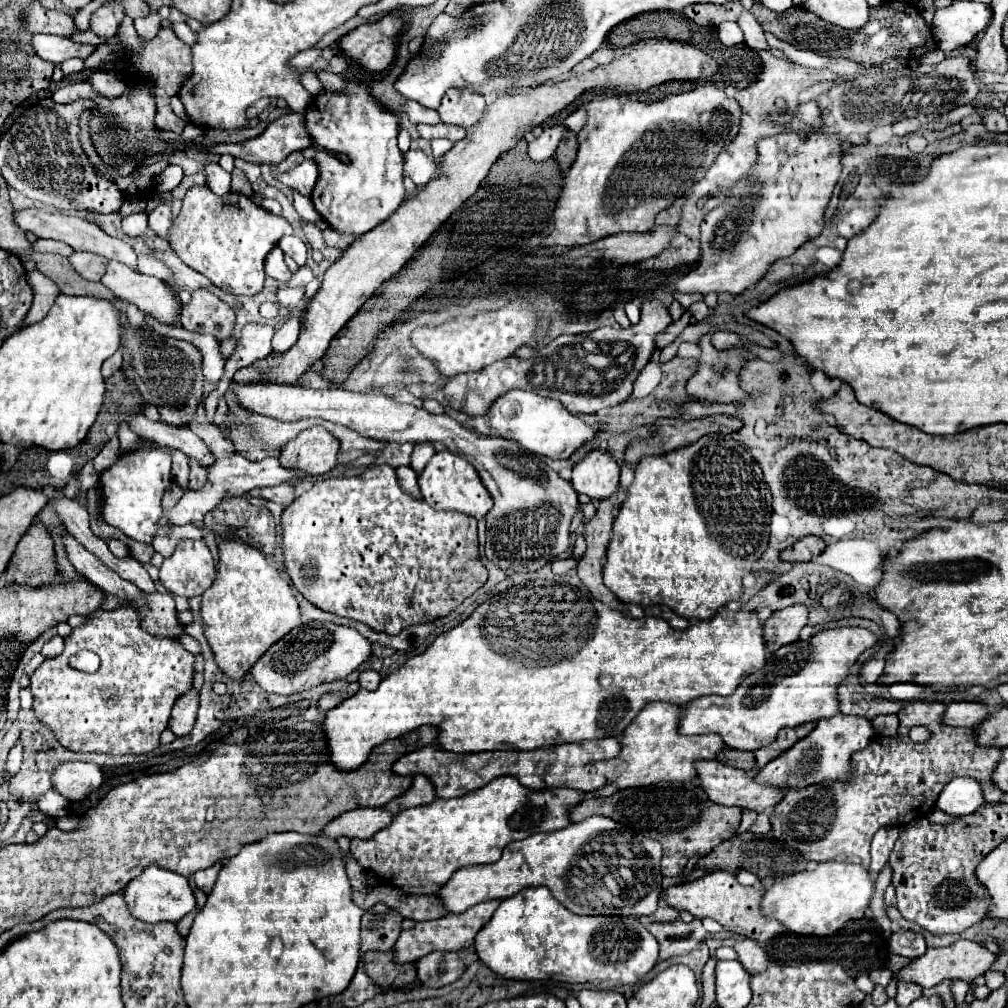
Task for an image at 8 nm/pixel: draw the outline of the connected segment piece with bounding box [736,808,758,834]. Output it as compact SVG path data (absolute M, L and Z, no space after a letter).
M744 808L742 810L742 819L741 824L736 832L736 834L742 834L742 832L746 832L752 824L755 822L757 818L757 813L753 810L750 810L748 808Z

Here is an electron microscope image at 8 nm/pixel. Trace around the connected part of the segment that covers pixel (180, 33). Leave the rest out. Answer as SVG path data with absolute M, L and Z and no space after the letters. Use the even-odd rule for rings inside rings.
M176 22L176 24L172 24L172 30L174 30L174 34L176 34L182 42L186 42L188 46L192 46L192 42L196 42L196 34L188 28L186 22Z

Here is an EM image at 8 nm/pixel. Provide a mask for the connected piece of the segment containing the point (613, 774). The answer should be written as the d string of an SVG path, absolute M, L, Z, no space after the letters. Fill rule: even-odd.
M650 702L640 710L636 722L628 726L622 738L622 750L614 760L599 761L594 764L594 770L606 774L608 782L614 782L618 788L628 786L650 786L660 780L668 782L688 782L696 776L694 762L698 758L714 760L718 752L724 748L724 740L718 734L706 736L682 736L678 732L680 718L684 708L670 702Z

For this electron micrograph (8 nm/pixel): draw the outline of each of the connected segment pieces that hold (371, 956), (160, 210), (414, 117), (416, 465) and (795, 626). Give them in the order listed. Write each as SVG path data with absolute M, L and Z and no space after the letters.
M372 950L366 952L364 964L368 970L368 976L374 978L376 984L388 990L396 990L402 986L408 986L416 980L416 966L414 964L396 964L394 962L394 950Z
M162 202L160 206L156 206L156 208L150 212L150 216L148 216L148 226L150 226L160 238L168 240L168 234L170 234L172 226L174 226L174 218L172 218L172 208L170 208L170 204Z
M406 100L402 110L410 118L412 124L438 124L440 122L436 110L428 110L428 108L420 106L418 102L412 102L412 100Z
M428 442L416 444L416 446L414 446L414 452L412 452L412 460L410 460L412 470L414 470L416 474L420 474L432 456L434 456L432 444L428 444Z
M792 604L788 608L772 612L772 616L764 622L764 638L768 642L768 650L774 652L788 642L796 642L800 630L808 624L808 608L804 604Z

